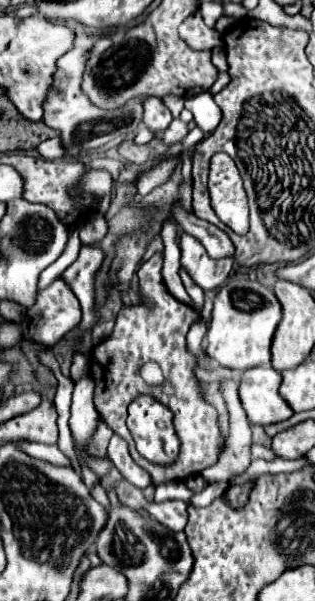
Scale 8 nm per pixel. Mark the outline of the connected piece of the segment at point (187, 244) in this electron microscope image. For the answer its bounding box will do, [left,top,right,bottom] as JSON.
[179,232,233,290]

